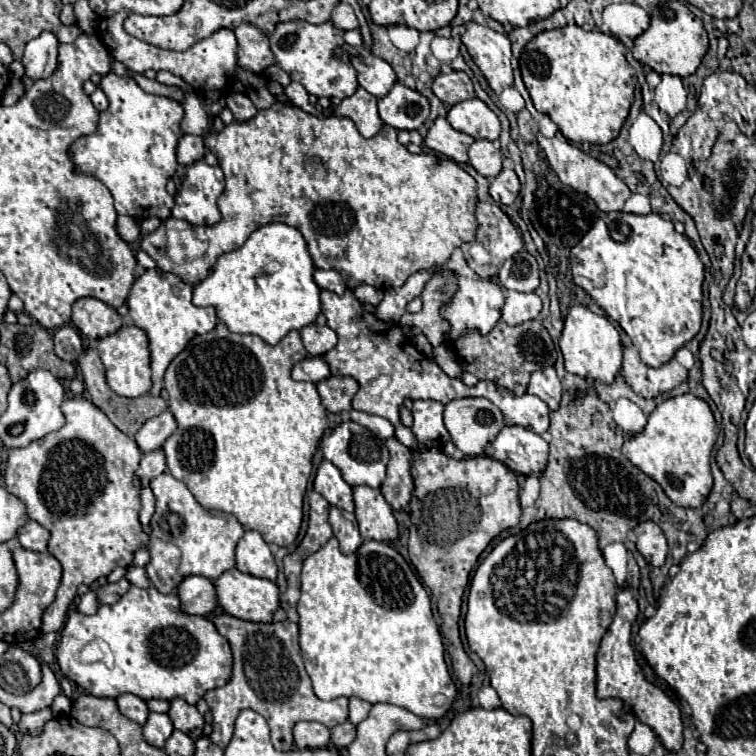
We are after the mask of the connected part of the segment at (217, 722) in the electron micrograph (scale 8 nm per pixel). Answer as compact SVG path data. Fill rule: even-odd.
M221 613L213 619L217 631L227 637L233 651L233 673L231 679L213 691L205 693L205 701L213 713L213 733L209 739L221 749L233 737L233 725L243 709L261 713L271 727L271 743L277 751L293 749L293 727L299 721L319 721L333 729L347 721L349 699L337 697L333 701L321 701L311 687L311 679L303 667L299 653L299 627L291 621L281 623L253 623Z

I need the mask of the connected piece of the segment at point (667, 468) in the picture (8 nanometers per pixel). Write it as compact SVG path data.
M685 393L657 405L649 415L645 429L623 443L623 453L647 477L657 481L675 505L699 507L705 503L713 485L711 451L715 441L717 423L709 405L703 399Z

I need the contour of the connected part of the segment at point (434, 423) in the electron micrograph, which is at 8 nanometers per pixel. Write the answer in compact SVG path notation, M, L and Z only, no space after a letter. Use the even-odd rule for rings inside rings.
M413 401L411 415L413 415L411 431L421 445L443 449L443 445L447 441L451 441L445 425L443 425L443 405L441 403Z

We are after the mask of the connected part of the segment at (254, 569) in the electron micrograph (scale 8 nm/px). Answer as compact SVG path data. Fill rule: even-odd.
M245 531L245 535L237 543L235 555L237 555L237 569L241 573L275 581L277 577L275 559L271 555L269 545L257 531Z

